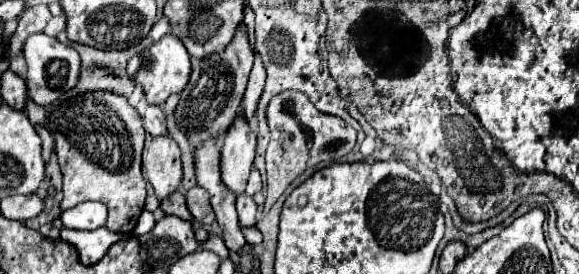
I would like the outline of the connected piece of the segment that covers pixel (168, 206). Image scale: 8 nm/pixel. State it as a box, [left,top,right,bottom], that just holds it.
[160,191,192,221]

